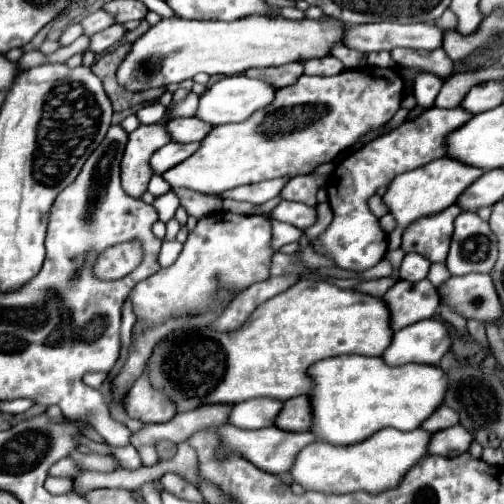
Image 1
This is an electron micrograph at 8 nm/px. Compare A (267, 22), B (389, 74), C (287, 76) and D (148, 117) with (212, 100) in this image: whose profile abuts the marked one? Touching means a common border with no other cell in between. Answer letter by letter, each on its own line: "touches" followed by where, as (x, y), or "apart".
A: touches (233, 74)
B: touches (250, 115)
C: touches (261, 79)
D: apart

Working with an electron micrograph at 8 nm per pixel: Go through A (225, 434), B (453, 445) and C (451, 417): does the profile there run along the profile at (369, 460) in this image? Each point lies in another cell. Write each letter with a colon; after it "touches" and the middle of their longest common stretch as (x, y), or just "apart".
A: touches (299, 452)
B: touches (428, 444)
C: touches (426, 430)

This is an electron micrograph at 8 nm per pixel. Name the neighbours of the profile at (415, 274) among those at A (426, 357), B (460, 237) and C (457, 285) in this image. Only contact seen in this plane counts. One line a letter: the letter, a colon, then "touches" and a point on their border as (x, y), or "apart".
A: apart
B: apart
C: apart

